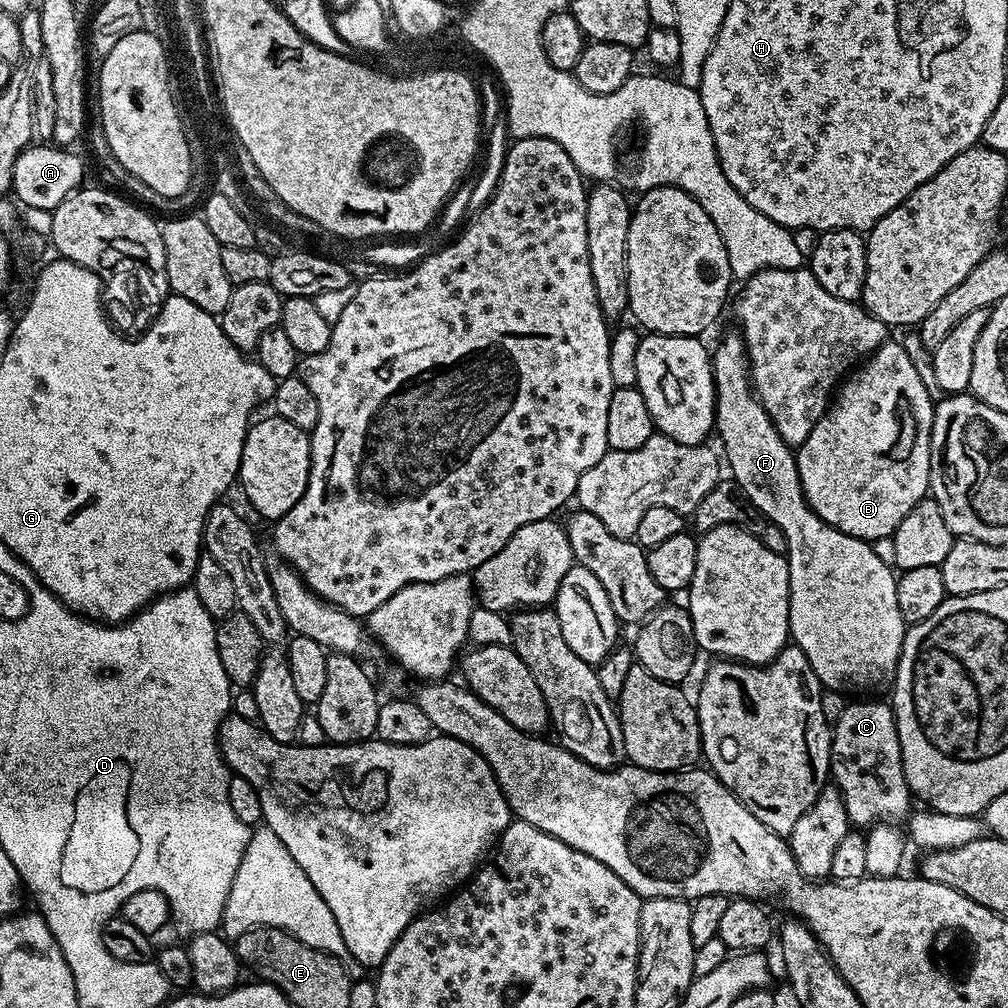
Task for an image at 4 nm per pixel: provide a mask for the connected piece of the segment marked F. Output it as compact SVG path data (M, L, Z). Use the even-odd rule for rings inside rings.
M739 334L733 336L724 336L717 346L716 352L711 353L712 373L714 374L714 382L716 383L716 426L715 435L720 435L720 440L724 443L724 452L722 448L722 456L726 461L726 468L730 471L731 479L735 480L737 486L746 494L746 498L750 498L750 502L756 509L764 515L765 521L774 526L778 526L778 530L782 530L782 534L786 534L786 546L788 547L788 577L790 578L790 614L788 615L788 631L790 640L795 647L802 650L802 654L806 654L806 662L810 662L810 666L814 670L814 674L818 674L821 685L825 689L833 692L842 692L845 694L872 694L875 688L887 689L889 685L896 679L896 663L900 661L900 651L902 650L902 642L906 625L902 614L898 610L898 594L896 593L896 577L897 573L893 571L889 564L881 562L878 554L874 554L871 543L867 540L859 540L850 534L840 532L834 526L830 526L819 516L819 514L808 505L808 499L804 496L802 490L802 482L798 474L798 466L796 465L796 453L789 448L788 444L780 435L774 426L774 422L770 422L770 414L766 414L766 410L762 406L762 402L756 397L756 391L752 389L752 378L748 366L748 355L744 349L744 337Z

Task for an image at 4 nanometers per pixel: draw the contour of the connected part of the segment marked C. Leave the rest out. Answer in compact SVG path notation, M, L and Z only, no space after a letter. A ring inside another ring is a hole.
M856 698L845 703L842 714L831 725L832 729L832 767L830 780L842 794L842 802L846 806L849 825L860 830L868 830L876 824L900 822L909 815L908 796L910 789L904 773L902 762L902 746L898 738L896 713L892 711L891 703L876 698Z

